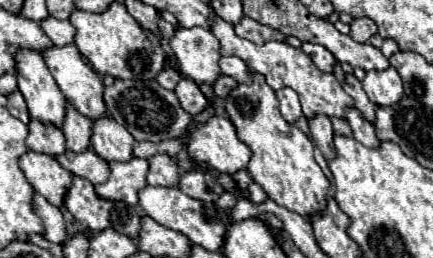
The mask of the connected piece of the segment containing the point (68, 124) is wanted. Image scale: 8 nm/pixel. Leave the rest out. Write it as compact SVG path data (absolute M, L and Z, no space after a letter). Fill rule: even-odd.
M67 105L67 115L63 123L63 133L67 139L69 151L87 151L91 149L91 119L79 115L71 105Z

